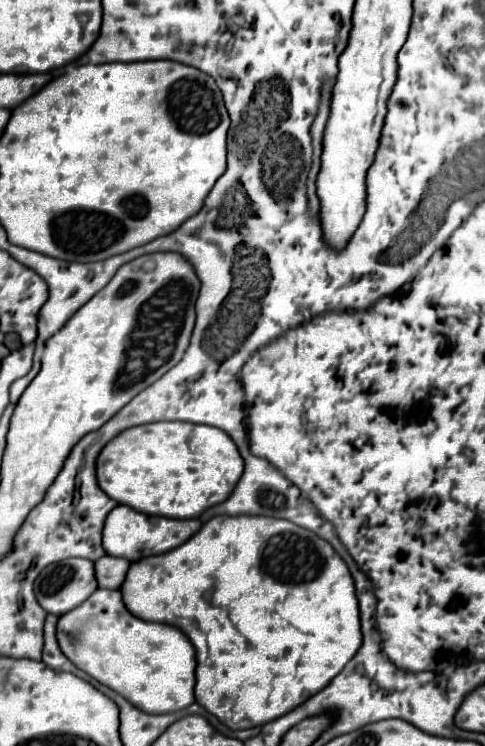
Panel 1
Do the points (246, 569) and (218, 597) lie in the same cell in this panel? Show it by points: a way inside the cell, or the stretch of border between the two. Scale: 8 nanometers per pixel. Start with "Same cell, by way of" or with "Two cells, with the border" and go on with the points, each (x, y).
Same cell, by way of (235, 586)

